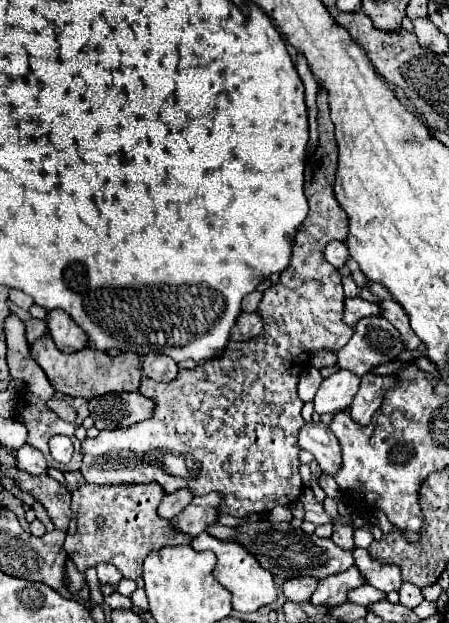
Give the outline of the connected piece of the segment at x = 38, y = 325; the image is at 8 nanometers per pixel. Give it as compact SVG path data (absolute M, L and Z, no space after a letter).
M32 318L25 322L26 326L26 339L28 344L31 345L34 341L40 338L47 330L44 320Z

